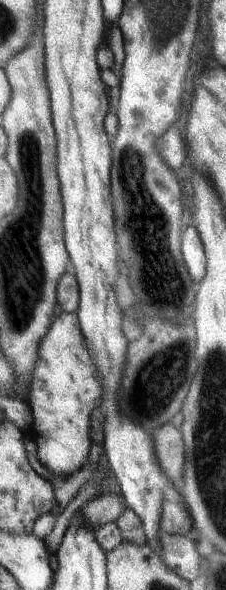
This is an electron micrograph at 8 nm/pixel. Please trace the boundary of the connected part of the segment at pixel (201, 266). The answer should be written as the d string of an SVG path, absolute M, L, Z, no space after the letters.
M196 224L184 231L182 244L187 267L195 281L200 284L208 276L208 251Z

